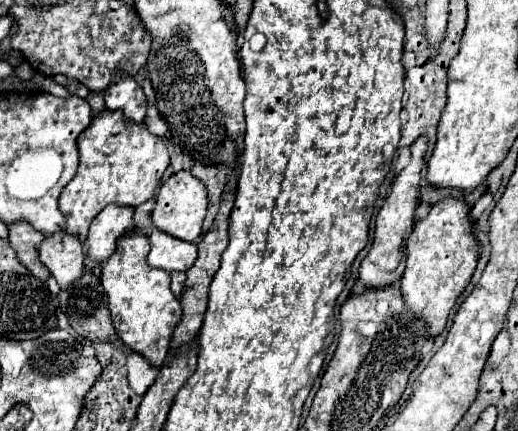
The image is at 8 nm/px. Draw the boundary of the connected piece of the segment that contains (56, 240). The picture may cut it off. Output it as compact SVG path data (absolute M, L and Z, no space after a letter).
M61 231L59 235L47 235L39 249L41 263L57 279L61 289L69 289L83 275L83 245L77 235Z

